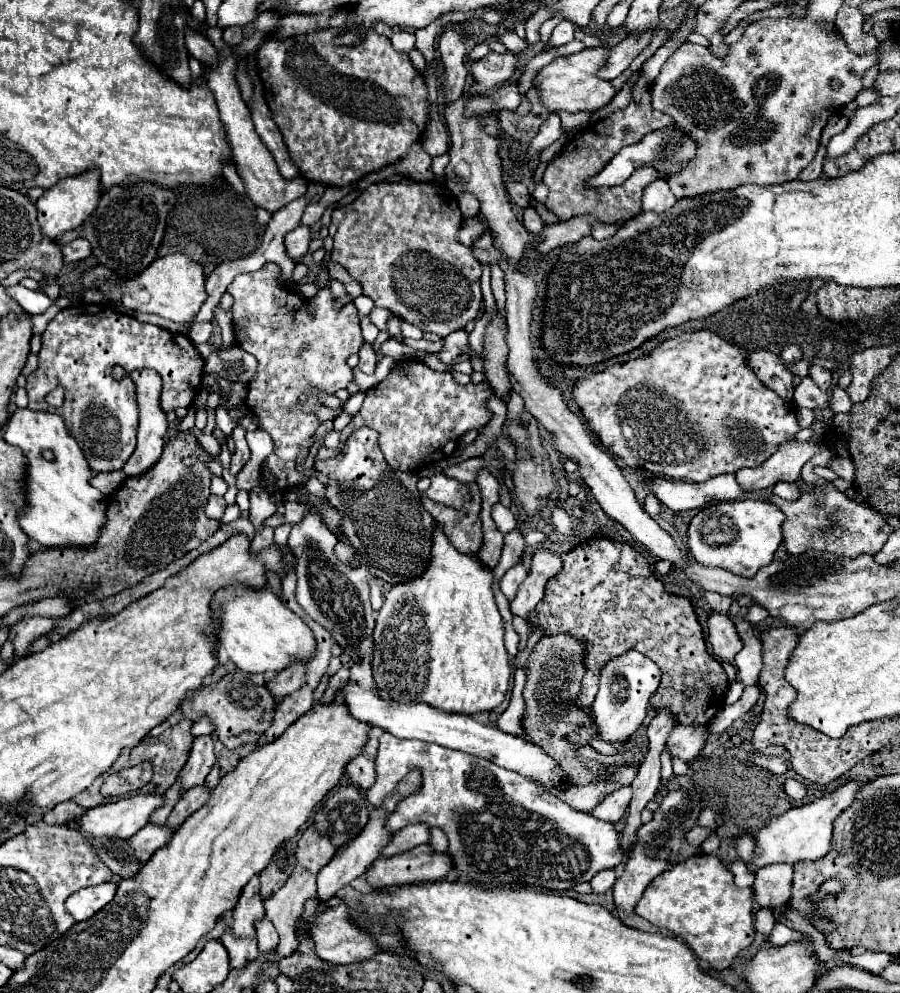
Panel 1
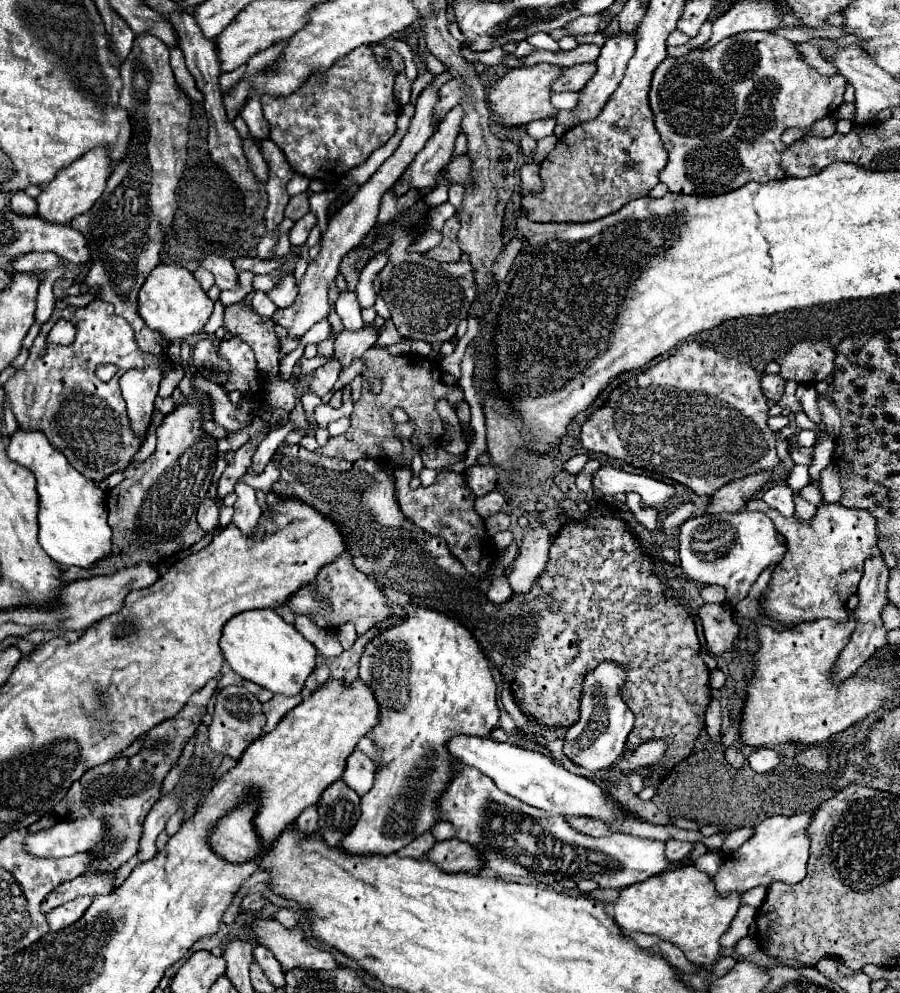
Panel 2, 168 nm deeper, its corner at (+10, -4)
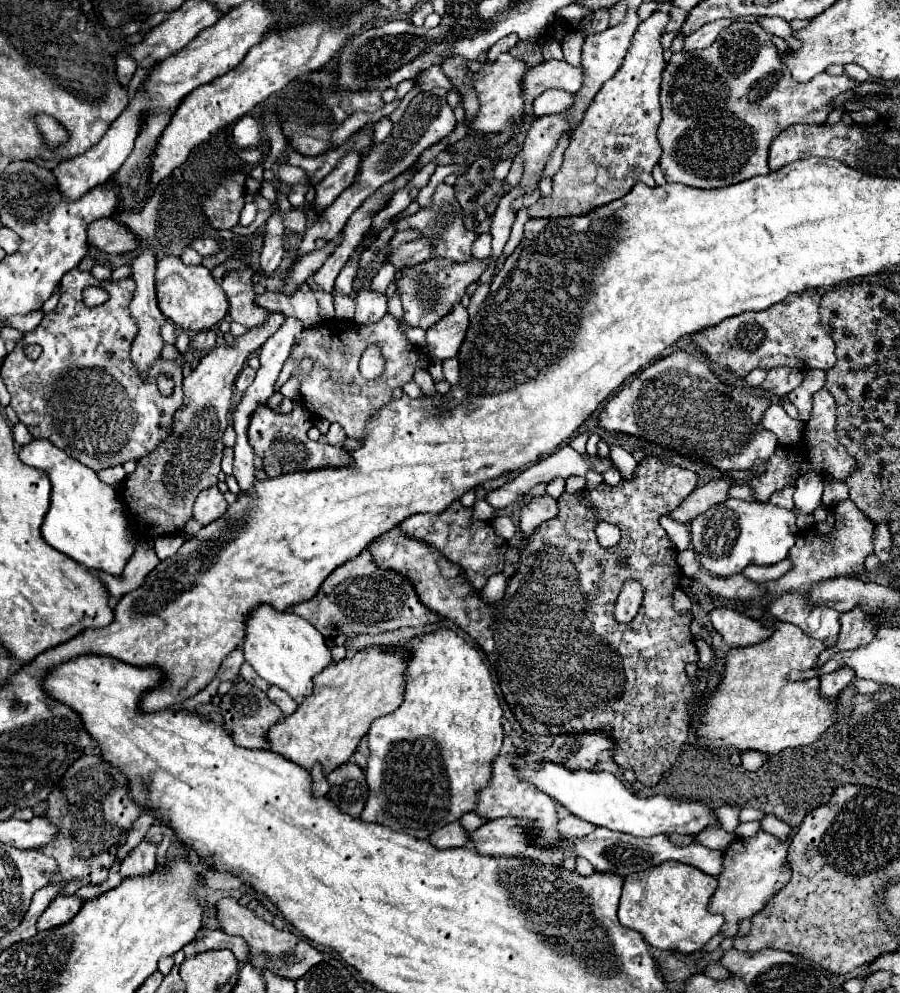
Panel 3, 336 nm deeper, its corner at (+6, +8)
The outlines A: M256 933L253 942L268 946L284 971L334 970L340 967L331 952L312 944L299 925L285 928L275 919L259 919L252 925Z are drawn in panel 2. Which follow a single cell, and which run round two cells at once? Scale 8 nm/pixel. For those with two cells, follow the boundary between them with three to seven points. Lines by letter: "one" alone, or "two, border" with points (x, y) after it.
A: one

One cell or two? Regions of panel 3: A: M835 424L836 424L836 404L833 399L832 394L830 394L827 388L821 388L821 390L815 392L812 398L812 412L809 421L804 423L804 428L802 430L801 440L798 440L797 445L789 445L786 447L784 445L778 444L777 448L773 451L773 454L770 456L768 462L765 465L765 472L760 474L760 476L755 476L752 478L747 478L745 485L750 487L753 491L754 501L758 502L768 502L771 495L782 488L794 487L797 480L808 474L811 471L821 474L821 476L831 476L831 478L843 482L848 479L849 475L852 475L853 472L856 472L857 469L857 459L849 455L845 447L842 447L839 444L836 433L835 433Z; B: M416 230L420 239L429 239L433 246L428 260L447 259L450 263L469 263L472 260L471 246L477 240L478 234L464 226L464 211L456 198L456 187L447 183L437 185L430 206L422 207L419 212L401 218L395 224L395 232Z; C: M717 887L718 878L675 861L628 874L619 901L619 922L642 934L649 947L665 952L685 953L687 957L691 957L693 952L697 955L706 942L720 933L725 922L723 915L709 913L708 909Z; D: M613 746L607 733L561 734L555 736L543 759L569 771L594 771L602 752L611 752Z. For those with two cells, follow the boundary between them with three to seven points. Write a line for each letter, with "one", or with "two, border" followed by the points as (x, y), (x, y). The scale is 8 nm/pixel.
A: one
B: one
C: one
D: one

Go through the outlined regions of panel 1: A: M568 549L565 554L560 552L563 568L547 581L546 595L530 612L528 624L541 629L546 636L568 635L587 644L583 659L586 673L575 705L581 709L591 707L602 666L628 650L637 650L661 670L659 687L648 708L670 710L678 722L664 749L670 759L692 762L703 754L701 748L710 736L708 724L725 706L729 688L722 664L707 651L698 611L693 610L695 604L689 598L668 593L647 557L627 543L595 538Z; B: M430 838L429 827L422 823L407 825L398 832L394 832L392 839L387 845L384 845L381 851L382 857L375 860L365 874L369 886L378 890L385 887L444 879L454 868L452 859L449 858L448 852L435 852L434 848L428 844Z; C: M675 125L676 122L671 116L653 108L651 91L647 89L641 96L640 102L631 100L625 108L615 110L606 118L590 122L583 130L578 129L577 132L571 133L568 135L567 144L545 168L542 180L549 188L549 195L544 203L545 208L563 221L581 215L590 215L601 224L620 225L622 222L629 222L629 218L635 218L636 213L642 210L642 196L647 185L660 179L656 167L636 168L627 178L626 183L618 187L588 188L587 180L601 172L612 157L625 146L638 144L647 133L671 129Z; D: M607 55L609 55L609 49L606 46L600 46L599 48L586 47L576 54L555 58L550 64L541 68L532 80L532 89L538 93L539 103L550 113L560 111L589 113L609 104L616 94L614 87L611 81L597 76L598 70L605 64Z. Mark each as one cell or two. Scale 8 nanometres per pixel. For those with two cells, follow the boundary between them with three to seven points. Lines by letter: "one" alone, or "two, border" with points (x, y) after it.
A: two, border (678, 724), (691, 726), (707, 725)
B: two, border (427, 843), (416, 845), (407, 851), (390, 857), (382, 857)
C: one
D: one

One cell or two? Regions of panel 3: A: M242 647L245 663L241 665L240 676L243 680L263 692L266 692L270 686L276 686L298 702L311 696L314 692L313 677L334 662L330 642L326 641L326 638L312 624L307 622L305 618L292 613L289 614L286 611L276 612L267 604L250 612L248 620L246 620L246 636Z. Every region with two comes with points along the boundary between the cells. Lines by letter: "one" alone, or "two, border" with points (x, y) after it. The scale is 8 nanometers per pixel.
A: two, border (245, 662), (257, 674), (270, 685)

